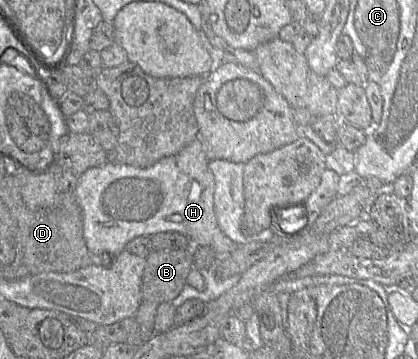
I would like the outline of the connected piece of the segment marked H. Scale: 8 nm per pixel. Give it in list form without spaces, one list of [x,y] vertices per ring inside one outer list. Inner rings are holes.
[[[197,137],[180,152],[164,157],[146,168],[106,163],[87,169],[79,175],[74,194],[82,210],[84,238],[88,249],[95,254],[117,256],[128,242],[138,236],[179,232],[197,246],[209,246],[216,256],[233,252],[239,245],[228,238],[218,225],[214,211],[215,179],[208,162],[203,143]]]

